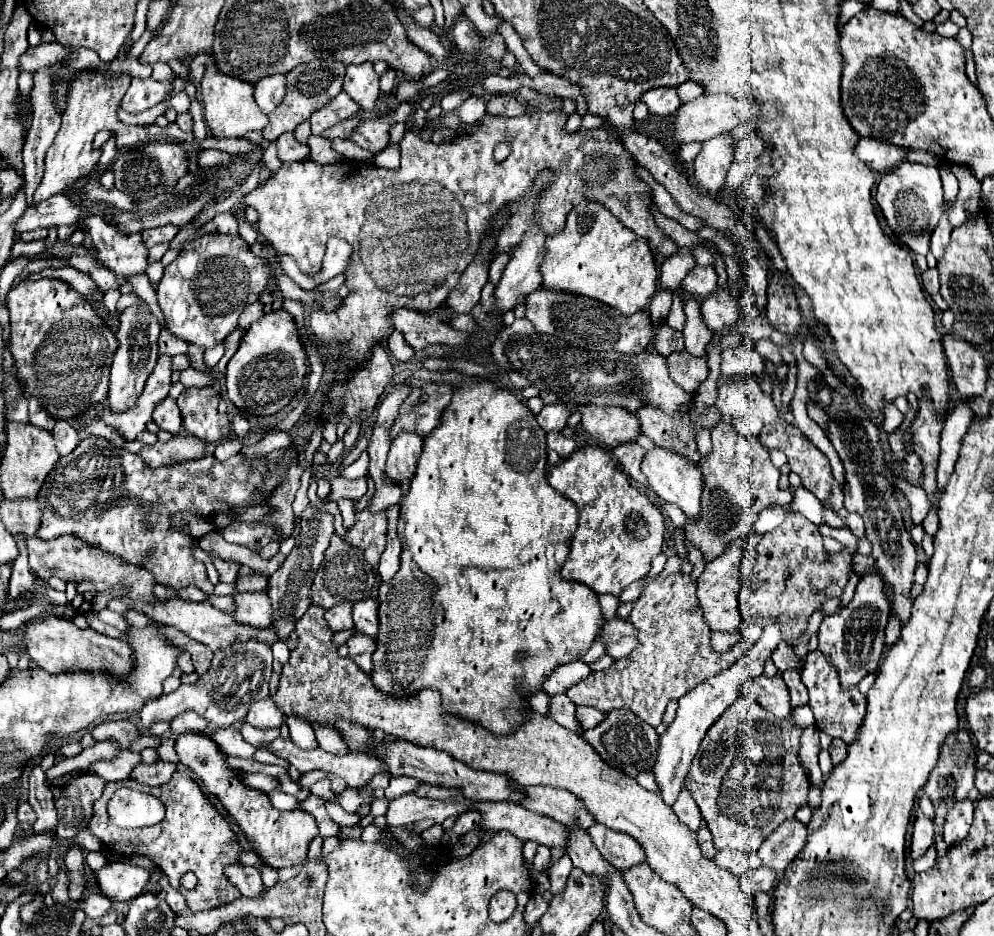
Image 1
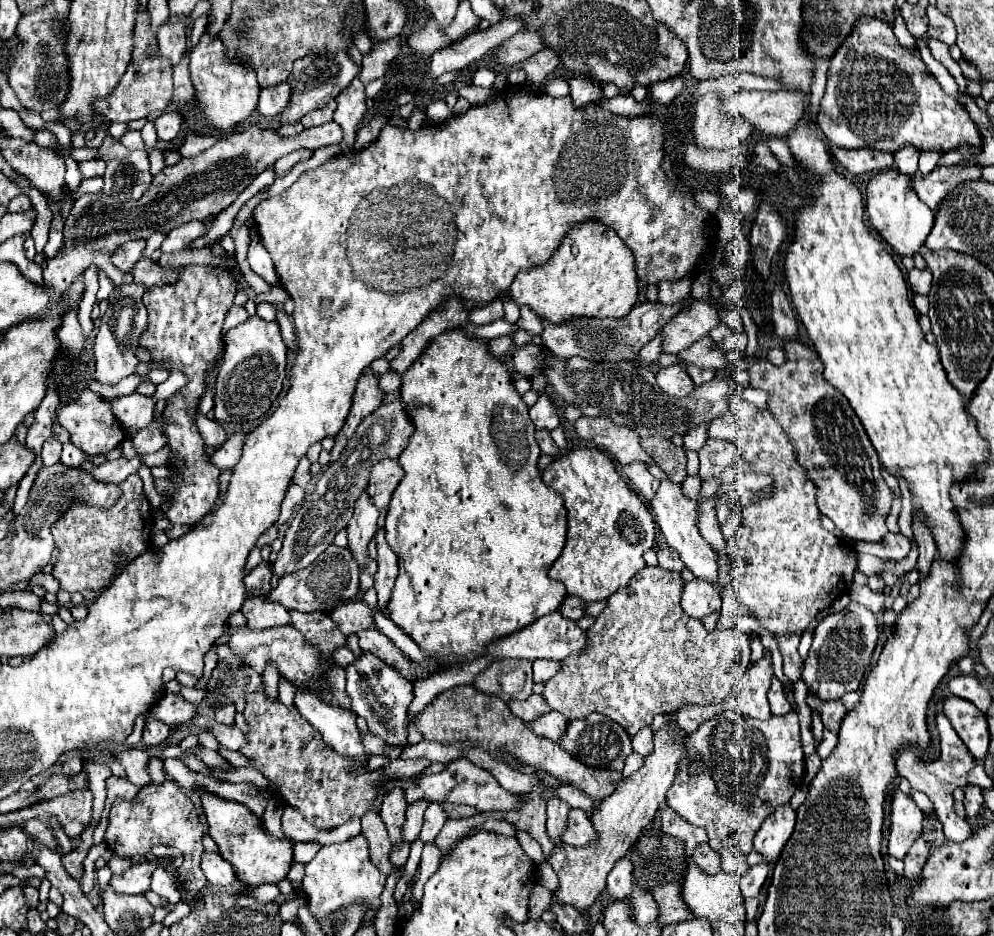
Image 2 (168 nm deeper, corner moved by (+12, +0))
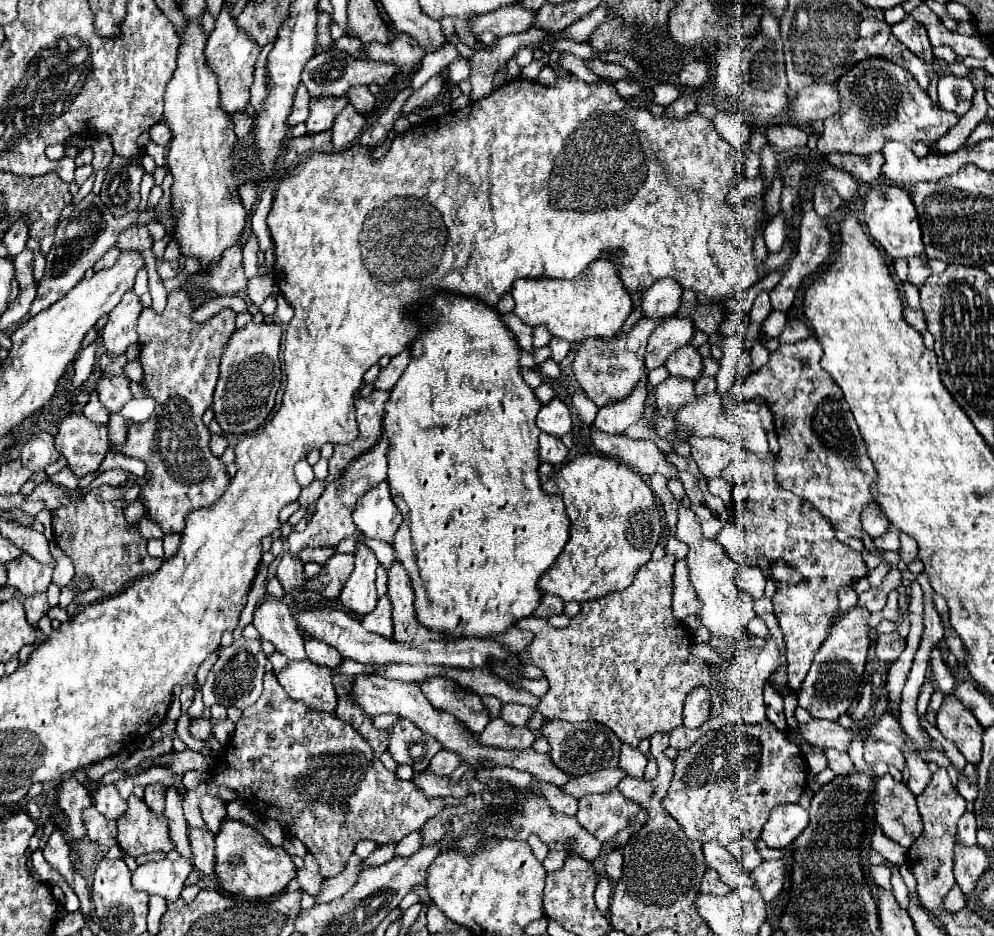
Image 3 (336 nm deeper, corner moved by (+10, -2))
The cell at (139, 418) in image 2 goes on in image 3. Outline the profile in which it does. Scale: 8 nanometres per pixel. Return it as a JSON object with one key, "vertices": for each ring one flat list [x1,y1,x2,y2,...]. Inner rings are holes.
{"vertices":[[112,376,112,378,100,378,96,384,96,392,100,396,100,402,106,406,110,414,118,414,120,408,132,400,130,392,130,380,126,376]]}

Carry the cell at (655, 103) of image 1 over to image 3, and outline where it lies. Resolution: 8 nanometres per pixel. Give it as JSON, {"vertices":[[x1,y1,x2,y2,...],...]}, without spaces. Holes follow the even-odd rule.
{"vertices":[[690,62,680,70,680,84,682,86,700,88,706,80,708,80,708,66,704,62]]}

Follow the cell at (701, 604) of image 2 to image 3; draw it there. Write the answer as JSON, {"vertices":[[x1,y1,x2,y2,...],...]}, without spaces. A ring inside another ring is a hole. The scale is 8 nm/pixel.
{"vertices":[[684,560,676,562,674,568,674,600,672,610,676,618,684,620,700,610,700,600,696,598,696,592,692,590,692,584,688,580,688,566]]}

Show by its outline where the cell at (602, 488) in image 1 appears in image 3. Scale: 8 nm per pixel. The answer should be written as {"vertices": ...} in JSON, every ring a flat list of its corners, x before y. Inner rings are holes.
{"vertices":[[578,454,574,460,564,464,558,472,554,472,542,488,548,494,562,496,566,504,566,514,570,518,570,540,564,546,562,554,556,562,546,570,540,578,538,586,542,592,552,592,562,600,570,602,588,602,602,598,608,592,624,590,632,584,636,572,650,560,650,554,660,536,660,514,656,508,656,500,652,490,644,482,642,476,636,476,634,470,618,462,610,456,594,456,594,454]]}

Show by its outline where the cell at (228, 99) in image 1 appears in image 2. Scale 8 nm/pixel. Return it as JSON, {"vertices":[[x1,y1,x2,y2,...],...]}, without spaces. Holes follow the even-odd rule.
{"vertices":[[210,32,202,34,200,42,192,48,190,54,190,72,198,108,216,130,230,130,236,124,246,122,256,110,260,86,254,68,250,68,250,64,232,62,226,56,226,46,218,36,210,36]]}

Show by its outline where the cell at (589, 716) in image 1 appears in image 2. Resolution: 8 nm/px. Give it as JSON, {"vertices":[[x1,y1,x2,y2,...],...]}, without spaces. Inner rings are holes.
{"vertices":[[548,712,546,716,540,716,538,720,530,722,530,728,534,728,534,732,538,732,538,736,546,736,550,740,560,740,560,736,566,730,568,720,560,714,560,712]]}

